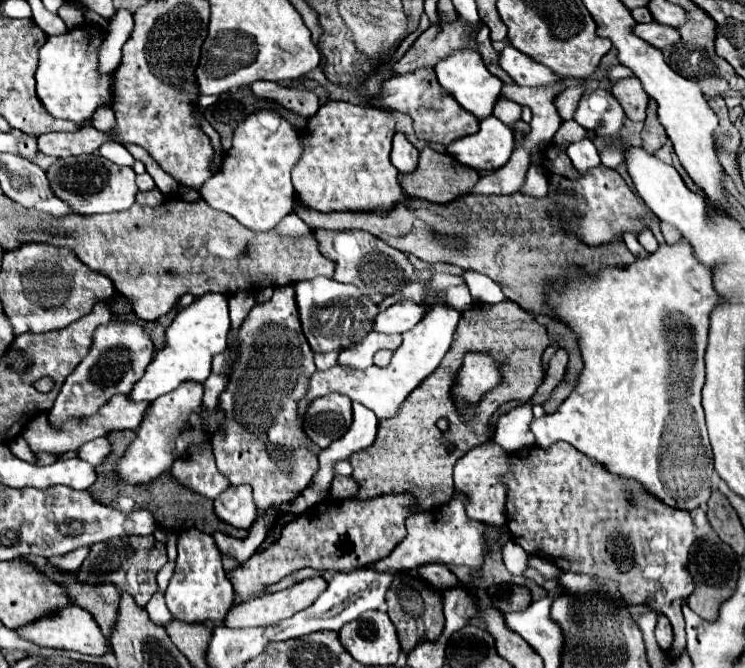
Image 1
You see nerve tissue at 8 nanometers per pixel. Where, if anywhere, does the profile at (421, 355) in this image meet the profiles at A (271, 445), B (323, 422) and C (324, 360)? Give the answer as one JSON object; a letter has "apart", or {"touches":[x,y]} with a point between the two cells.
{"A":{"touches":[304,395]},"B":{"touches":[324,395]},"C":{"touches":[326,369]}}

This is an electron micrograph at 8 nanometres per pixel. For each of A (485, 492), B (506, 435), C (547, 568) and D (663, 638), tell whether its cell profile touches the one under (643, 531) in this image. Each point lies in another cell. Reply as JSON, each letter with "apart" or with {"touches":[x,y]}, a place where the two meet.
{"A":{"touches":[507,488]},"B":{"touches":[522,449]},"C":{"touches":[545,559]},"D":{"touches":[672,630]}}

